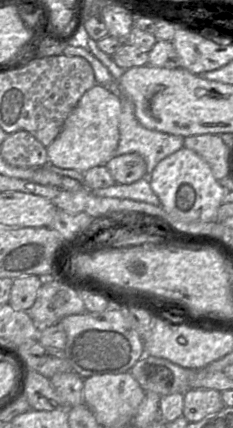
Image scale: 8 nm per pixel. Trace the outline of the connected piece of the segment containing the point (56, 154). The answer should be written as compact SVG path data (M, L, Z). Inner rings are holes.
M95 84L80 98L66 118L62 129L47 147L48 162L62 169L85 172L88 169L106 165L115 157L119 141L119 122L122 112L122 97L108 86Z

